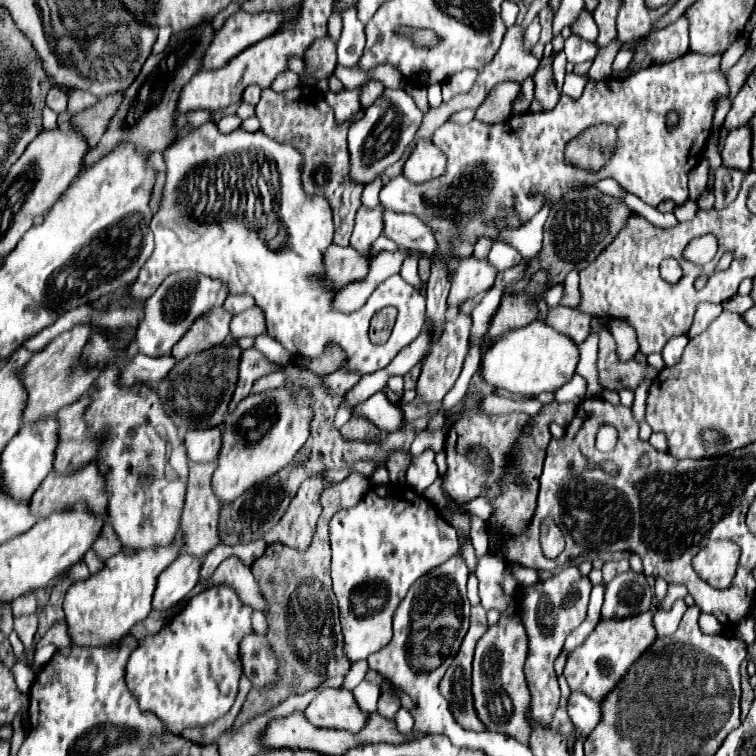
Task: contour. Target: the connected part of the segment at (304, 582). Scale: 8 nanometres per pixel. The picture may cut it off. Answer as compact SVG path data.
M350 473L344 481L326 487L324 493L320 495L324 511L320 515L312 545L304 553L298 553L292 547L272 543L266 547L264 555L254 561L252 573L256 577L256 583L260 585L262 597L268 603L264 611L268 623L266 637L270 637L270 645L278 659L280 685L276 685L278 699L250 699L248 695L230 731L240 729L250 719L278 707L284 701L282 697L288 697L292 693L304 693L308 689L318 687L328 677L338 677L338 675L344 677L348 673L350 661L344 659L342 653L342 629L340 629L336 595L332 593L332 579L330 579L332 549L328 537L328 521L332 519L332 513L356 505L368 489L370 481L360 473Z

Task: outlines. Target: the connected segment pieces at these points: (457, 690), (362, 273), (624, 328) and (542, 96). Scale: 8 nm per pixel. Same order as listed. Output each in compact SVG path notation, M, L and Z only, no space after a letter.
M472 625L464 637L464 643L454 657L452 665L448 667L446 675L440 681L440 693L448 701L450 711L458 725L462 725L468 731L484 733L484 723L480 717L476 717L474 701L472 701L472 655L476 641L484 635L486 627Z
M332 243L324 253L324 281L328 285L346 285L364 279L368 273L368 257L356 253L352 247Z
M620 319L608 321L606 327L612 333L612 337L616 339L616 355L620 357L620 361L634 359L634 355L638 351L638 341L636 341L634 329L628 323L620 321Z
M540 67L534 73L534 101L538 101L542 105L544 111L554 109L556 103L560 99L560 93L556 91L556 83L552 77L552 67Z

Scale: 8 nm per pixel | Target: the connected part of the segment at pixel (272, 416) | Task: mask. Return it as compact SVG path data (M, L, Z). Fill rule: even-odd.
M274 389L242 399L240 405L224 417L222 449L212 475L212 491L220 503L230 505L256 483L284 469L308 439L310 419L310 397L302 391L288 393L284 389Z

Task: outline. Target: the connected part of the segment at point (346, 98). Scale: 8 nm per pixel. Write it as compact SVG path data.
M362 87L358 89L350 89L346 93L324 93L328 105L334 109L334 115L336 115L336 121L350 121L358 111L362 111L362 105L360 105L360 91Z

